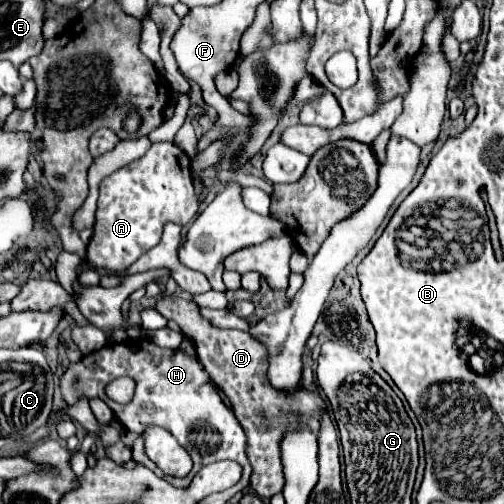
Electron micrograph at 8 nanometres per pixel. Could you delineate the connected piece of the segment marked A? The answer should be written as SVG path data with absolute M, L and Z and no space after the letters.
M174 142L152 144L152 148L142 158L122 166L120 170L112 172L108 178L100 182L100 198L98 198L94 234L86 248L86 256L80 262L84 264L86 270L104 268L112 272L122 272L160 242L162 228L166 222L176 222L176 224L186 226L194 220L196 214L198 214L198 200L196 200L196 192L192 184L190 158Z

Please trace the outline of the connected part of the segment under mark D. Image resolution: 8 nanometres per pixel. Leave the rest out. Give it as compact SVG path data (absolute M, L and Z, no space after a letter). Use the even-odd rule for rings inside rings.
M164 296L158 300L156 310L168 318L174 320L184 334L188 334L196 344L196 356L202 368L208 372L212 382L224 392L228 398L238 422L242 424L248 440L248 460L252 466L250 484L256 490L258 496L270 498L276 492L282 490L284 476L282 476L282 464L280 464L280 450L278 442L288 430L296 428L308 428L314 434L318 434L318 412L326 408L326 400L322 396L310 394L308 390L300 390L298 396L286 398L284 394L276 392L266 376L266 348L250 338L248 332L242 330L222 330L212 326L208 320L204 320L198 314L198 306L194 302L186 302L182 298Z

